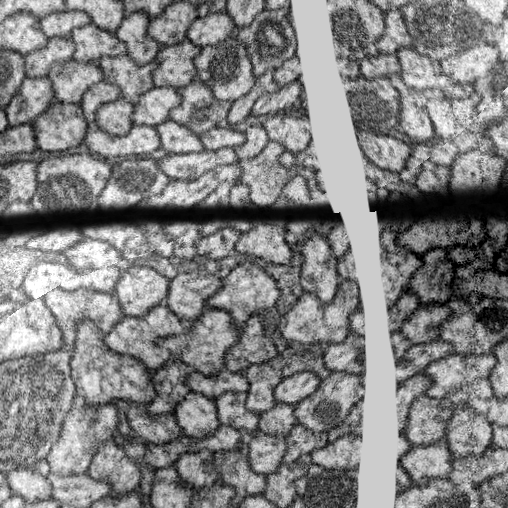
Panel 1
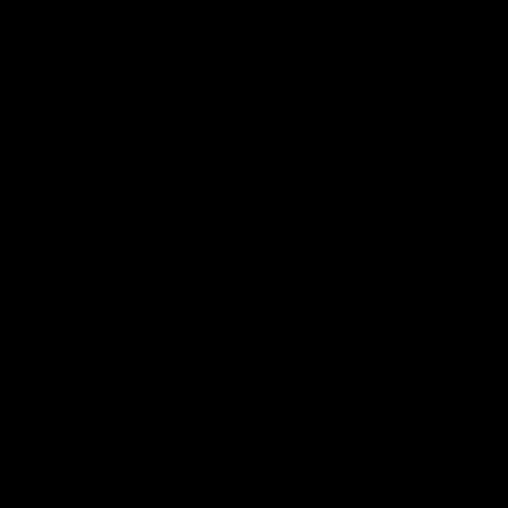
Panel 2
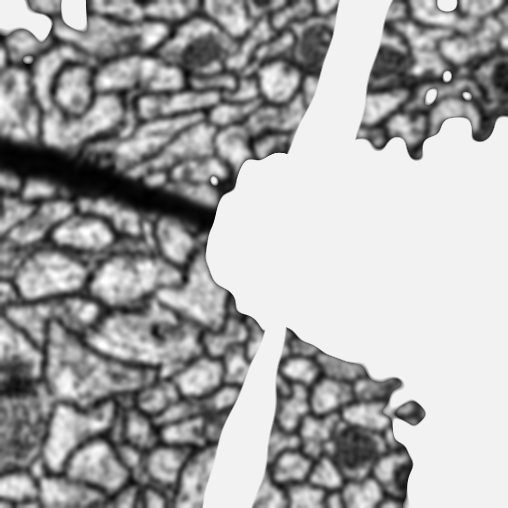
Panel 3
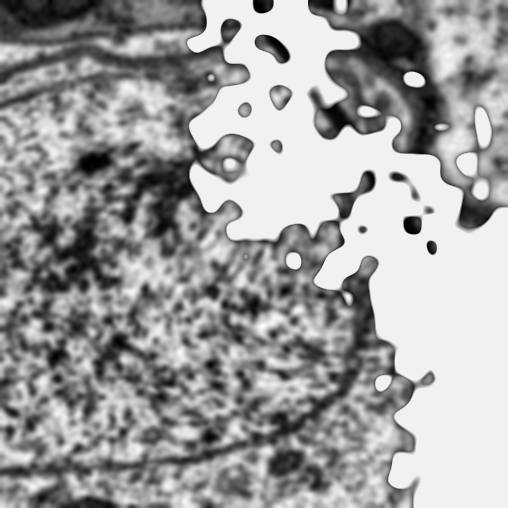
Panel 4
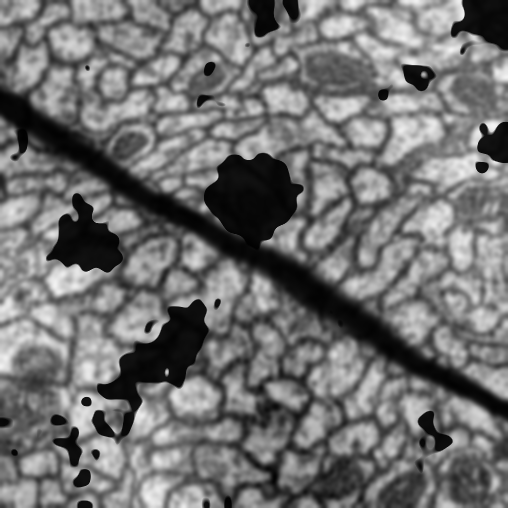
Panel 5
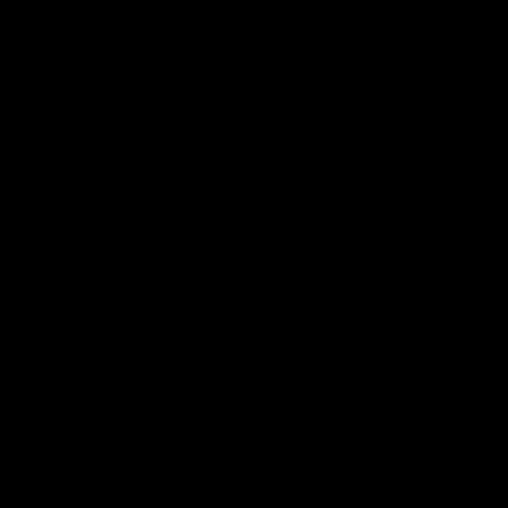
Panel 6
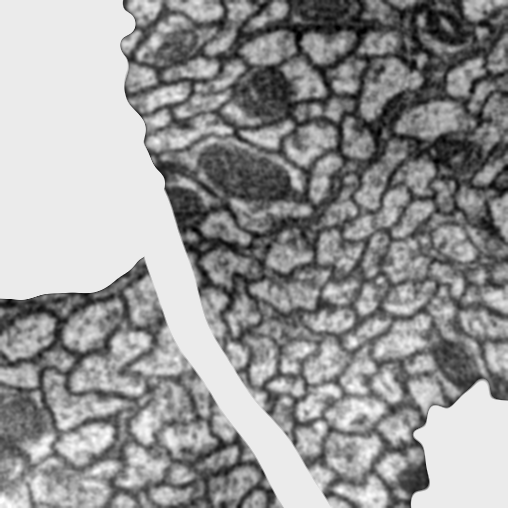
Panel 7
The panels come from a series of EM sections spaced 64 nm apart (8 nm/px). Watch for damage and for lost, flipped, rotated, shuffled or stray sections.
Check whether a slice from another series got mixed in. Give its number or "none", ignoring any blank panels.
4

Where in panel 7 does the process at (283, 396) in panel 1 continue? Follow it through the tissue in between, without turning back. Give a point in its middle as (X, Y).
(292, 357)

